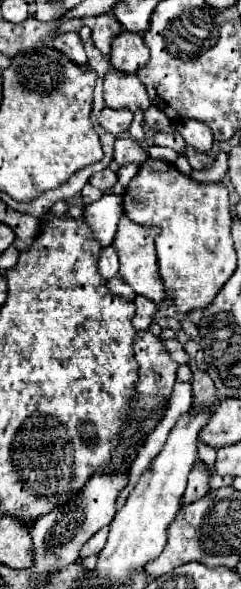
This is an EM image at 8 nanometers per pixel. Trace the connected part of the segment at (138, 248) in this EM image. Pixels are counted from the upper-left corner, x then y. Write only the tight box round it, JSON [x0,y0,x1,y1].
[113,215,165,309]

